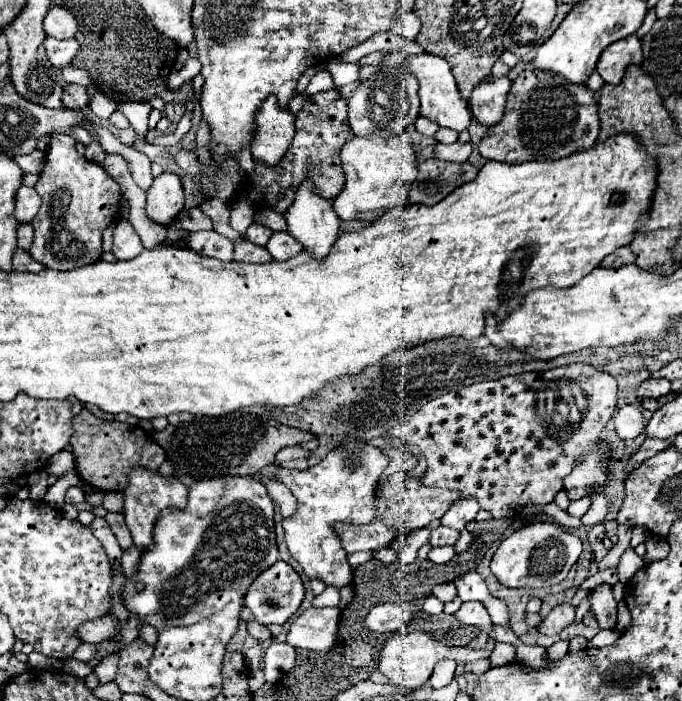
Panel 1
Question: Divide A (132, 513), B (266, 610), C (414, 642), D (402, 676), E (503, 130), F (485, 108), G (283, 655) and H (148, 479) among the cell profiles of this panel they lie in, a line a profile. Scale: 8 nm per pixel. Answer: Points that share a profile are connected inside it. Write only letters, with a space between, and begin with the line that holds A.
A H
B
C D
E
F
G

